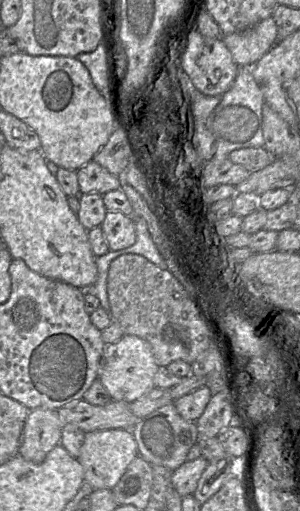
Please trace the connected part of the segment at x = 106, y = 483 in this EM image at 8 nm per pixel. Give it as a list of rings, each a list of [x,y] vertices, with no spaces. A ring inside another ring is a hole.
[[[108,429],[86,433],[78,460],[83,466],[86,483],[94,490],[112,490],[137,456],[137,444],[132,430]]]

